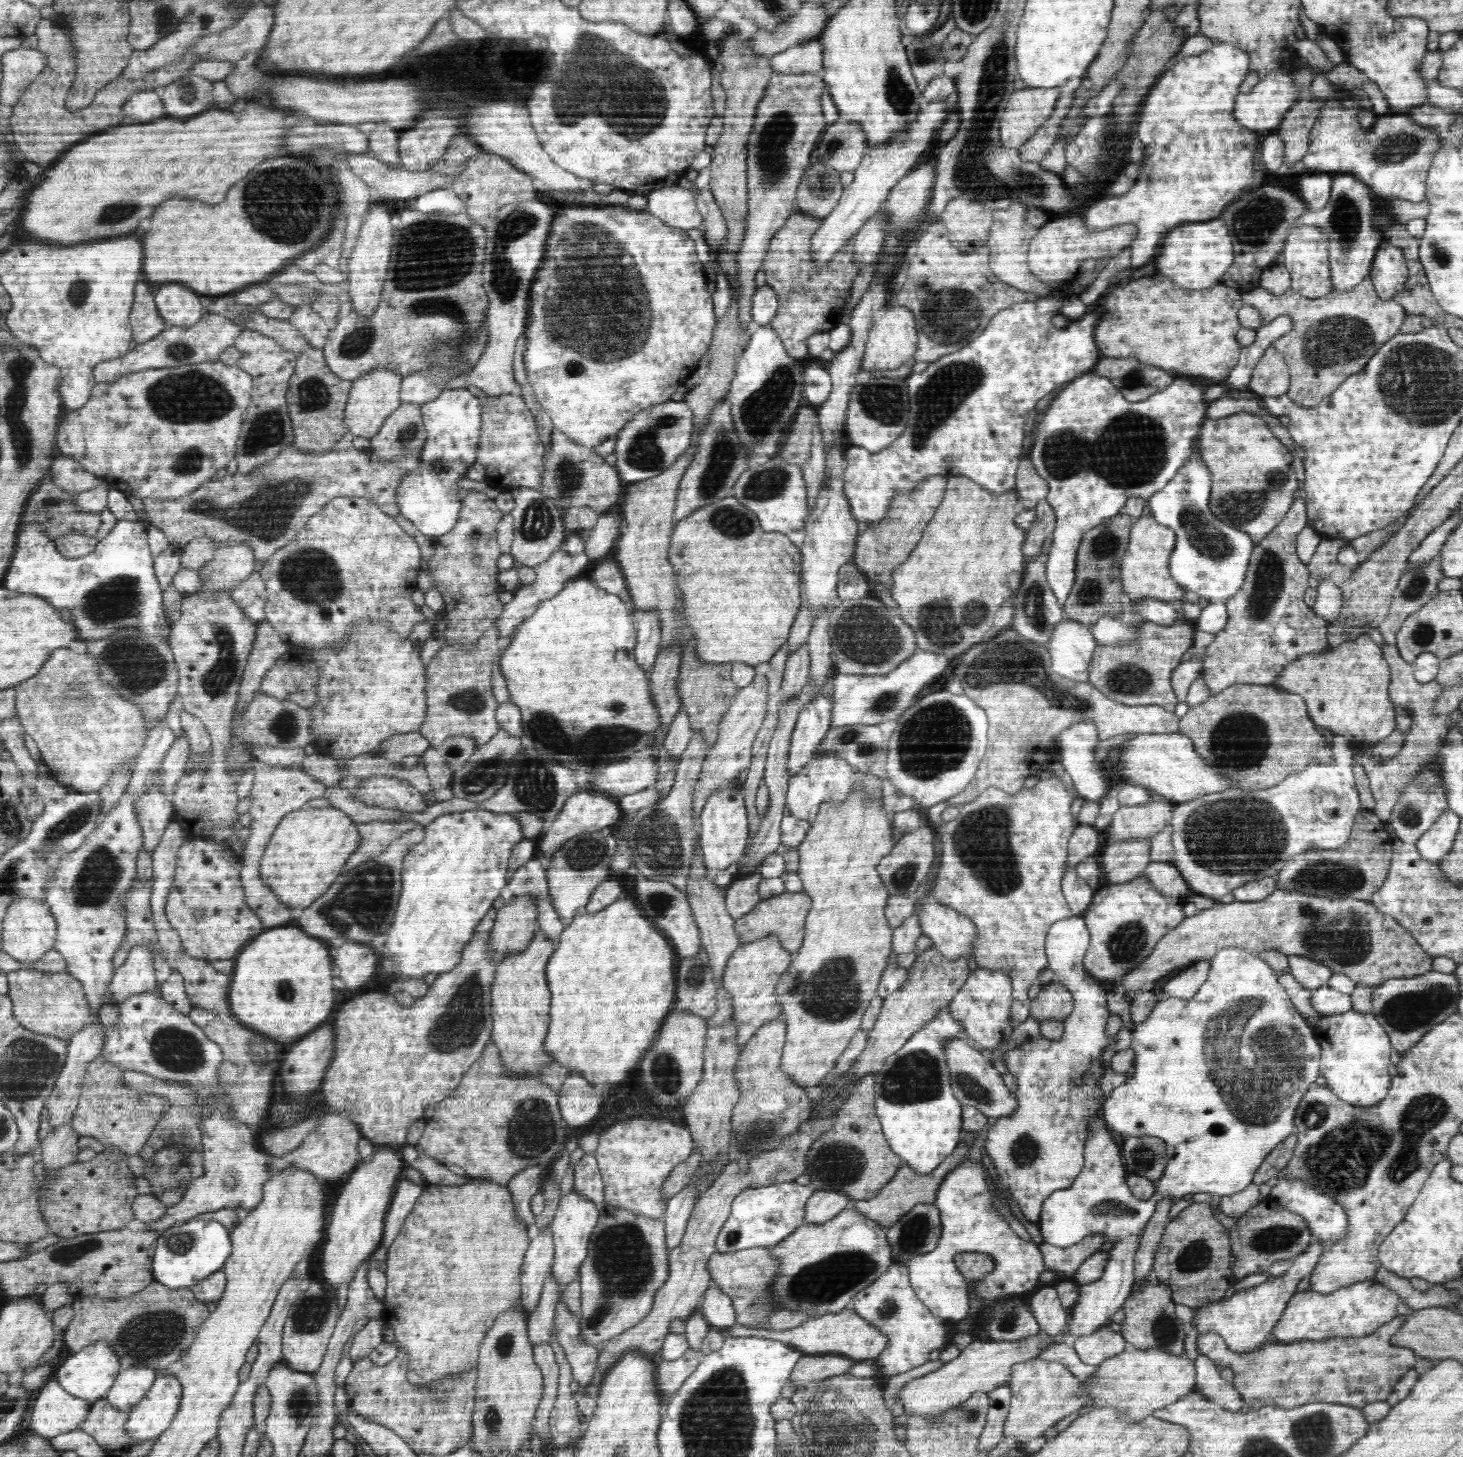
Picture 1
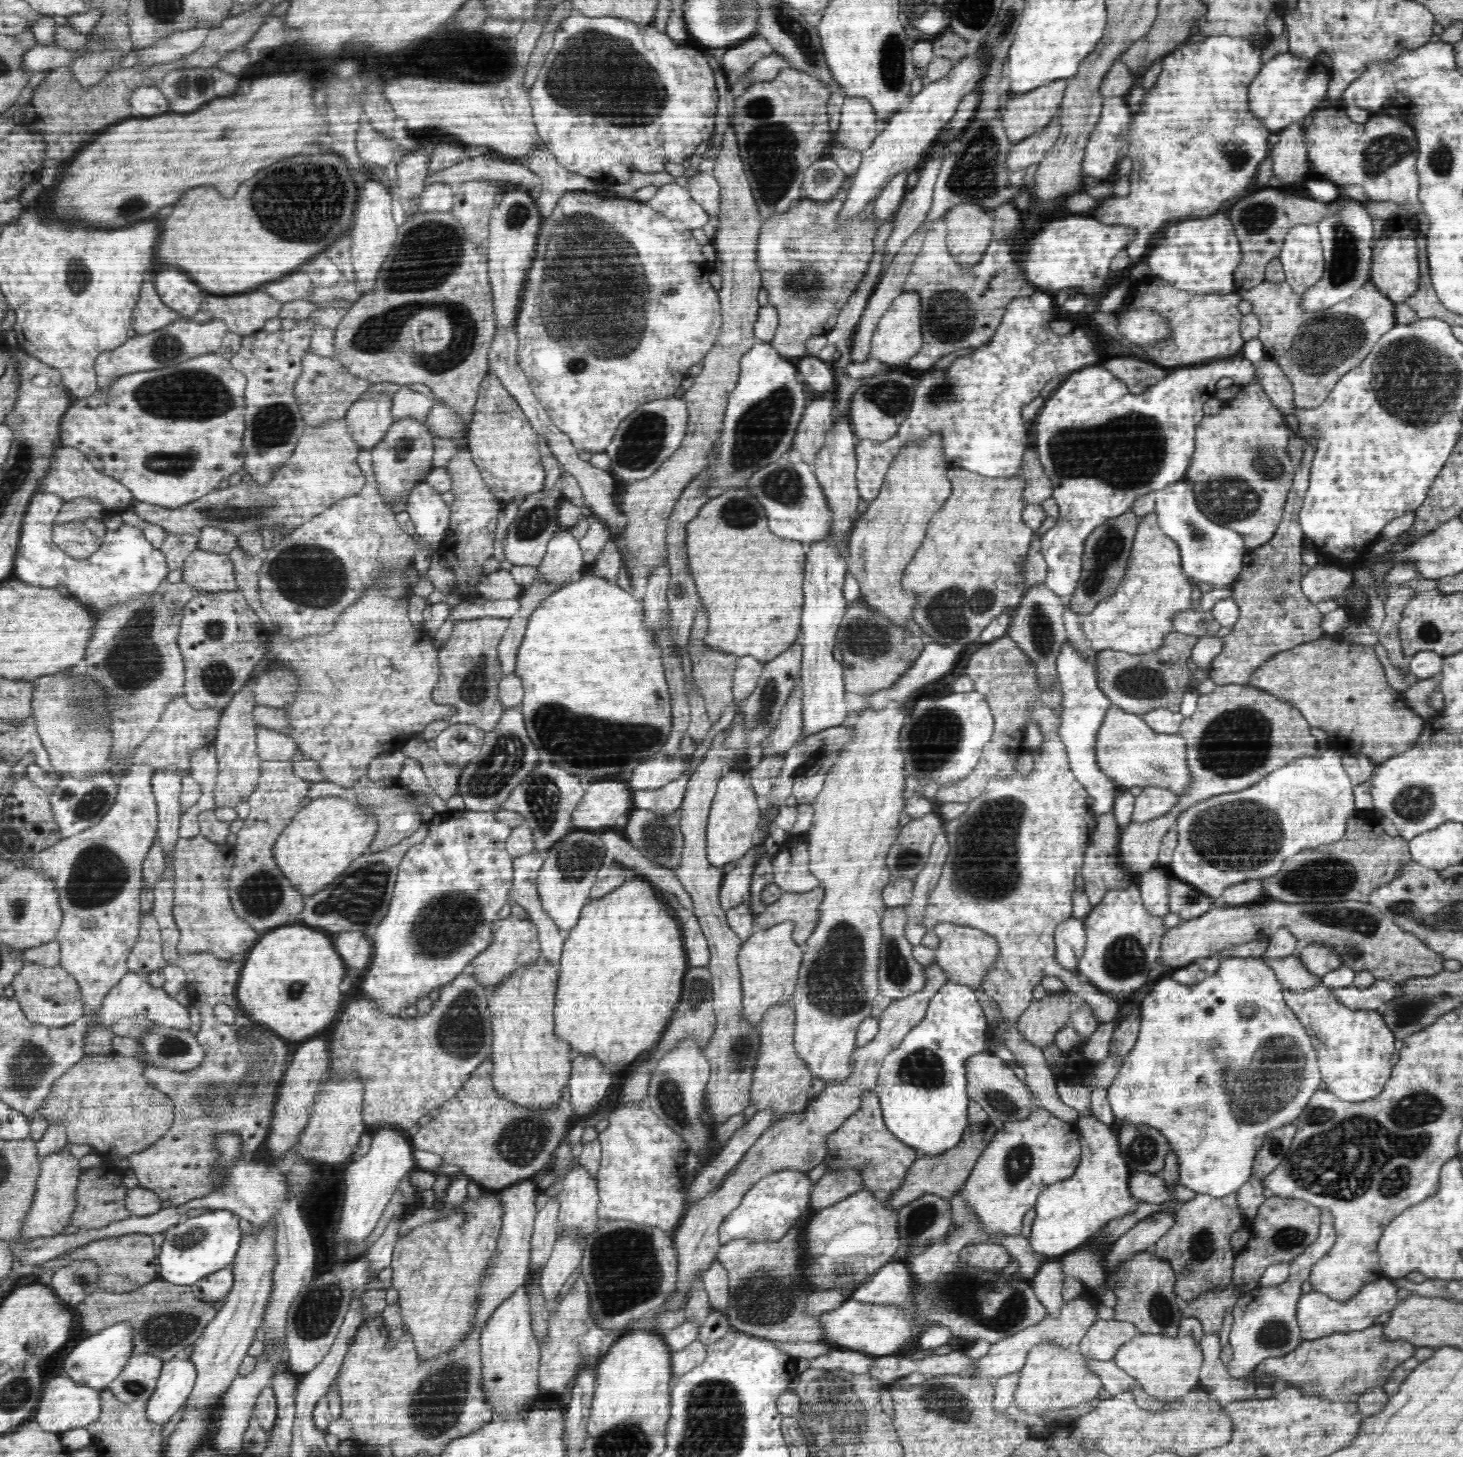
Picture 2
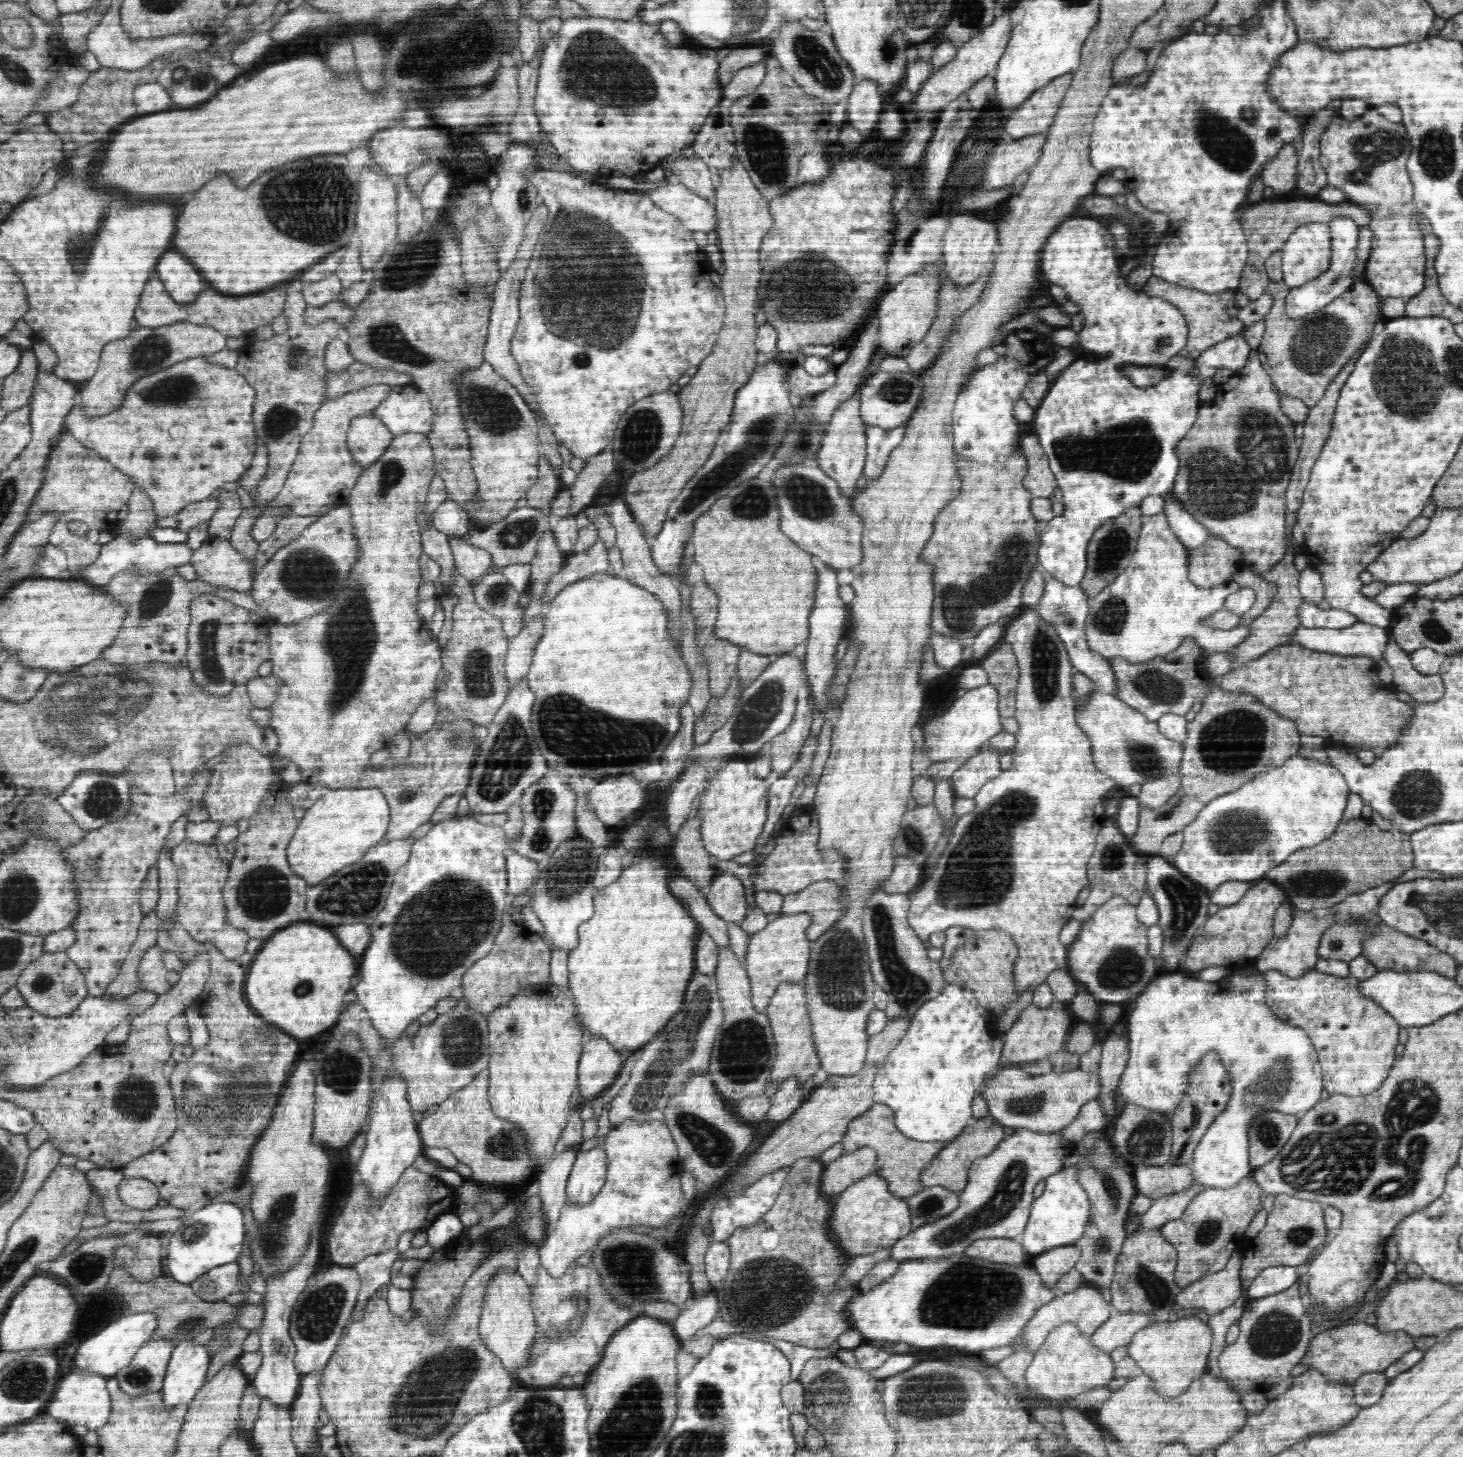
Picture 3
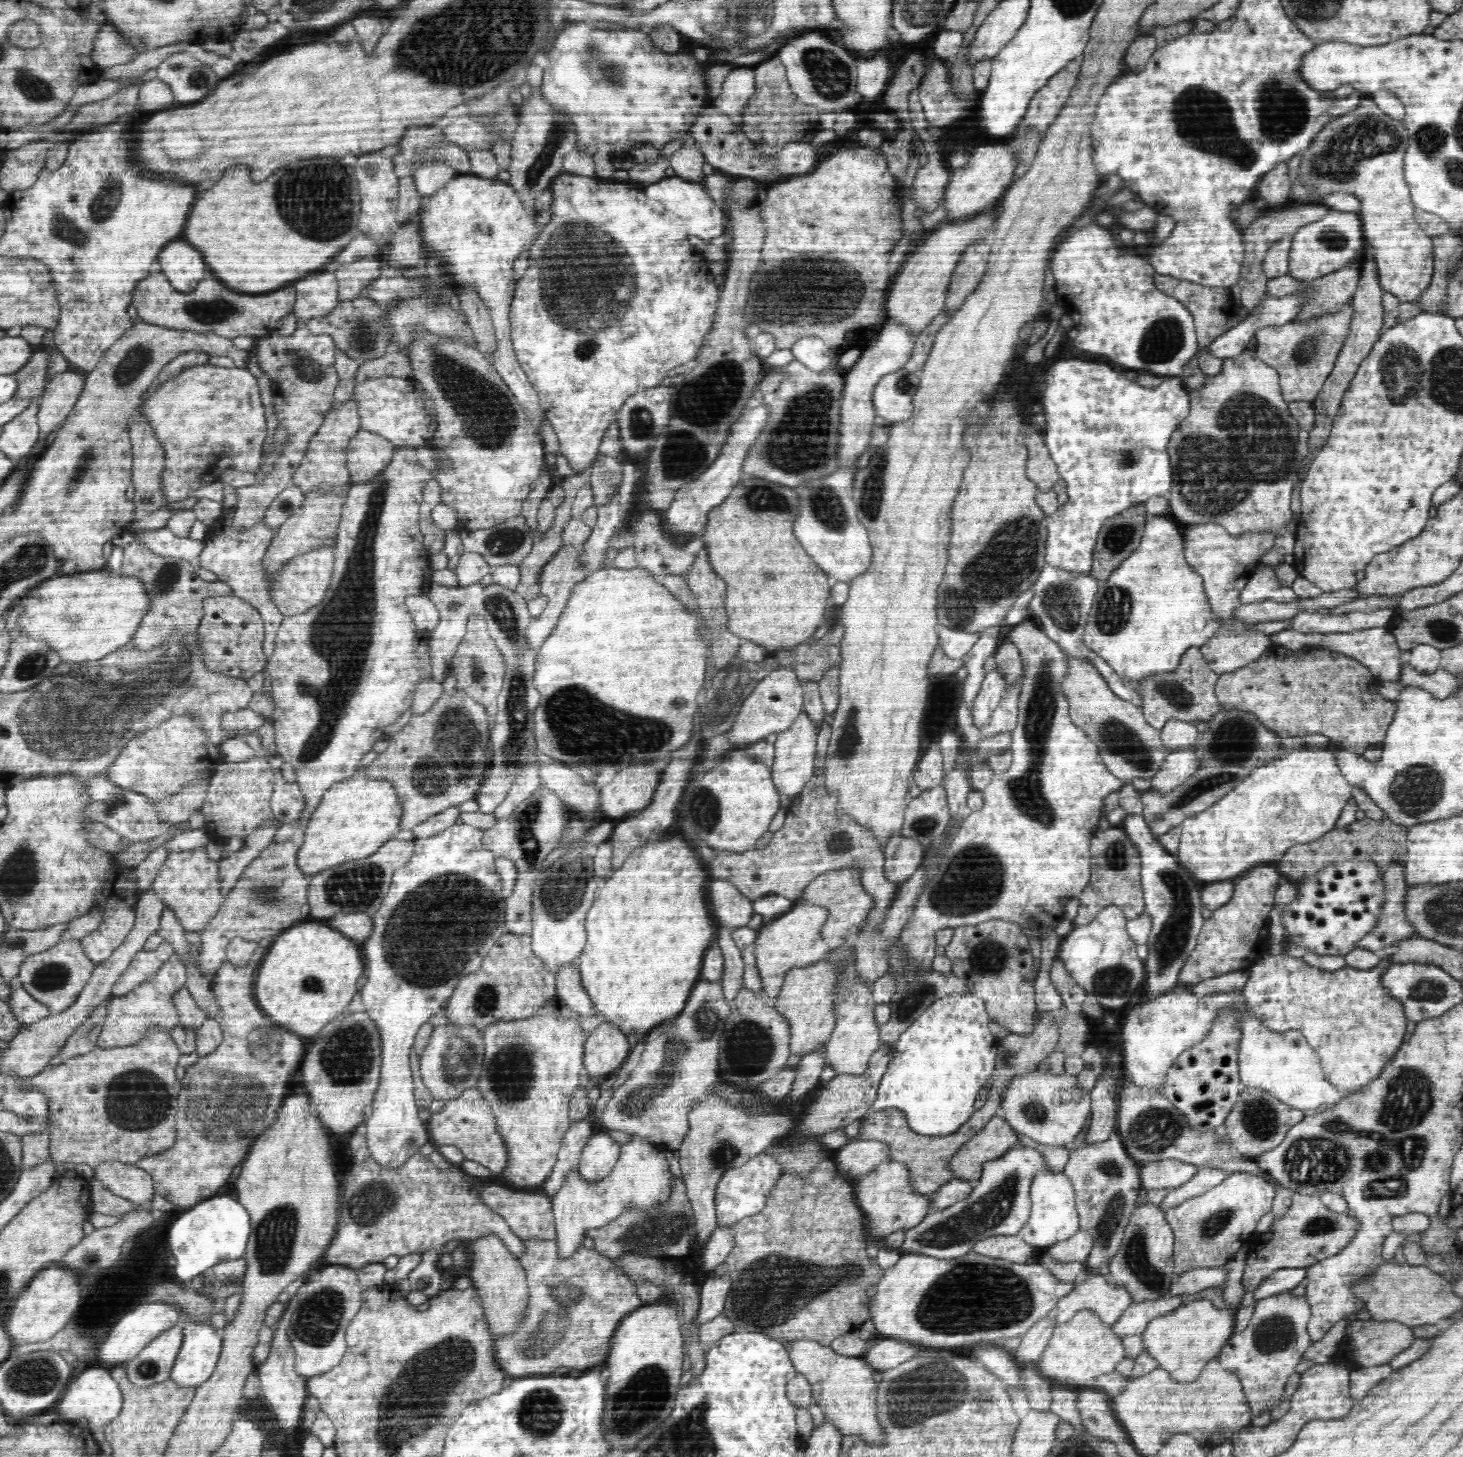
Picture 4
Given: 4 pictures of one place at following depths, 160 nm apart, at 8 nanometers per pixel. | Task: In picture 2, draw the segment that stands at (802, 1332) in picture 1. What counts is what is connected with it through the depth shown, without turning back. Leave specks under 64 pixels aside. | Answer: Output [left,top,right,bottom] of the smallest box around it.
[821,1262,1047,1357]

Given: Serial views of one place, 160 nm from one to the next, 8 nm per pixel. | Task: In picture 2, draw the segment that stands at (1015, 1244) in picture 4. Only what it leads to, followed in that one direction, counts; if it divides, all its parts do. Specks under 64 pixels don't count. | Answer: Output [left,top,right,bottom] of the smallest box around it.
[959,1242,1010,1269]

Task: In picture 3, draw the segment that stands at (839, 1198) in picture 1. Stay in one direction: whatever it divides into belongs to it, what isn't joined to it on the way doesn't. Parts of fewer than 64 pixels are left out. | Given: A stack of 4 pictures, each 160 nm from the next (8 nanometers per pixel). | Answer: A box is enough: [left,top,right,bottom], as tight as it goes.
[821,1147,876,1196]

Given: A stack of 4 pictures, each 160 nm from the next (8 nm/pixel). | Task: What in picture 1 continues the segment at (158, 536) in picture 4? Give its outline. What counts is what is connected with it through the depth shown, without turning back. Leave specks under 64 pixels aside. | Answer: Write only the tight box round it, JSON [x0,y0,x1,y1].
[6,520,171,644]

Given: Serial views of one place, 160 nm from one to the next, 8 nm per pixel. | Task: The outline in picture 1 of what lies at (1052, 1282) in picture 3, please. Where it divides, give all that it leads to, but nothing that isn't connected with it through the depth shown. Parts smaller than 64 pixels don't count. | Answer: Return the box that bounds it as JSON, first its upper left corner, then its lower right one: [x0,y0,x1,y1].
[1029,1284,1070,1336]

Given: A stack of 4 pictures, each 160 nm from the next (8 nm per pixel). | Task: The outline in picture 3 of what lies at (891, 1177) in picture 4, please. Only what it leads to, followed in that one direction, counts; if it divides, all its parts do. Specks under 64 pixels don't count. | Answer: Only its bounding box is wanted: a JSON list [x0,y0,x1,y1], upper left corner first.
[831,1174,912,1256]

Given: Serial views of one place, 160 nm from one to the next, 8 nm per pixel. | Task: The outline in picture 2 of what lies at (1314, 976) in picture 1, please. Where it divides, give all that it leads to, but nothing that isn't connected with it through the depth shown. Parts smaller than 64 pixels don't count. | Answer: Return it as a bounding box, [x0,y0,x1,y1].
[1297,942,1343,979]

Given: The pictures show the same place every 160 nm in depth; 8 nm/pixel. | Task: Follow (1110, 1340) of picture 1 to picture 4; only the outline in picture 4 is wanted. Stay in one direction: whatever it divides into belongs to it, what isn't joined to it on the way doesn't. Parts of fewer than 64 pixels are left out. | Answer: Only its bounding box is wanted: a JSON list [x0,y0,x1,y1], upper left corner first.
[1111,1296,1186,1338]

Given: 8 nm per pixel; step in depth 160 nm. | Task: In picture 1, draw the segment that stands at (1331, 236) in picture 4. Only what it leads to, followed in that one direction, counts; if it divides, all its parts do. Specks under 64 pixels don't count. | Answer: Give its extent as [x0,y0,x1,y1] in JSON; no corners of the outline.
[1284,225,1332,299]

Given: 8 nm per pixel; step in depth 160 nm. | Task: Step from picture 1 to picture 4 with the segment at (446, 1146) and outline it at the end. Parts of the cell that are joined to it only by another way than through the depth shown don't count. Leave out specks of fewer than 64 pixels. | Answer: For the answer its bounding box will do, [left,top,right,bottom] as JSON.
[427,1087,509,1175]

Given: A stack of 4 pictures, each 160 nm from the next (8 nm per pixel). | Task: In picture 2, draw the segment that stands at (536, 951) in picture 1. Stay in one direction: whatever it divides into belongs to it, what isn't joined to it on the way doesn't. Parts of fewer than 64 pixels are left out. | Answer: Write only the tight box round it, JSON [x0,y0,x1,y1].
[488,958,570,1108]

